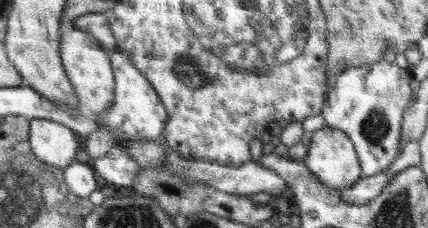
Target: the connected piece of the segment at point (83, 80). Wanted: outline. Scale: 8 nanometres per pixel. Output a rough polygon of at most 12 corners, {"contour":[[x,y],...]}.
{"contour":[[62,34],[61,60],[82,106],[108,112],[116,74],[101,42]]}

